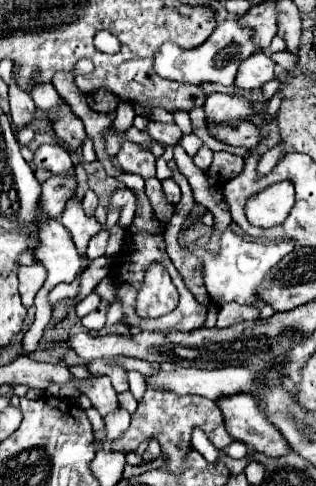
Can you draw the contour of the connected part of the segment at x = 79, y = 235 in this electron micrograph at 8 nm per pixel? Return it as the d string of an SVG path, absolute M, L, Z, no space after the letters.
M73 195L65 205L65 211L63 215L59 217L59 221L64 225L65 229L73 235L73 241L75 241L75 247L79 251L79 255L83 255L83 261L89 261L87 259L87 241L101 229L99 223L95 219L89 219L85 213L83 213L82 203L76 195Z

